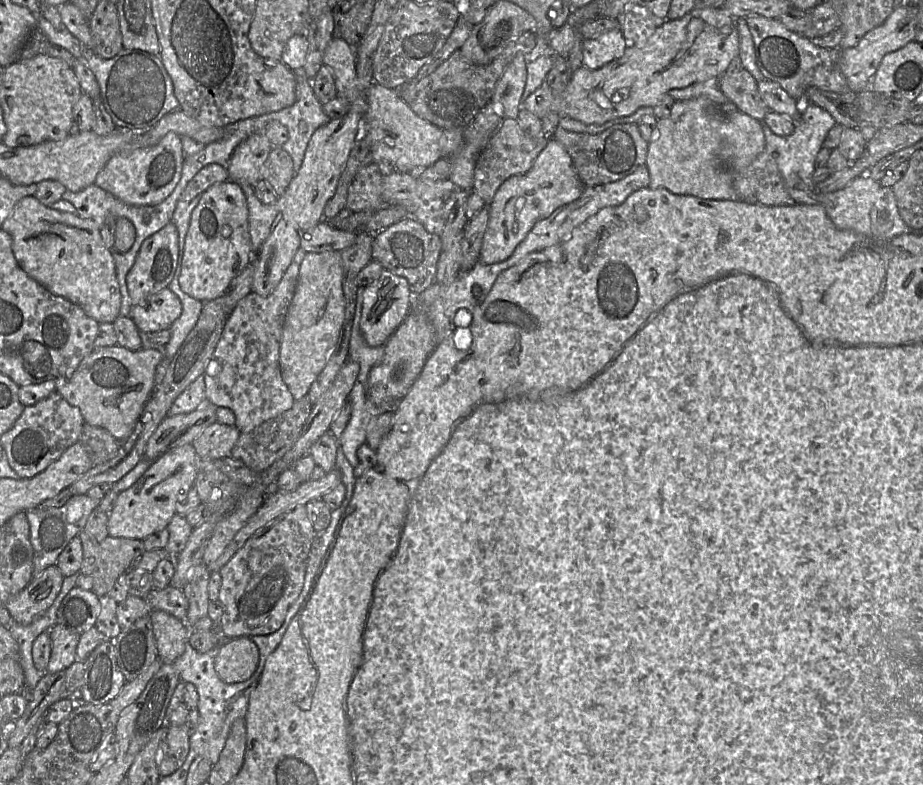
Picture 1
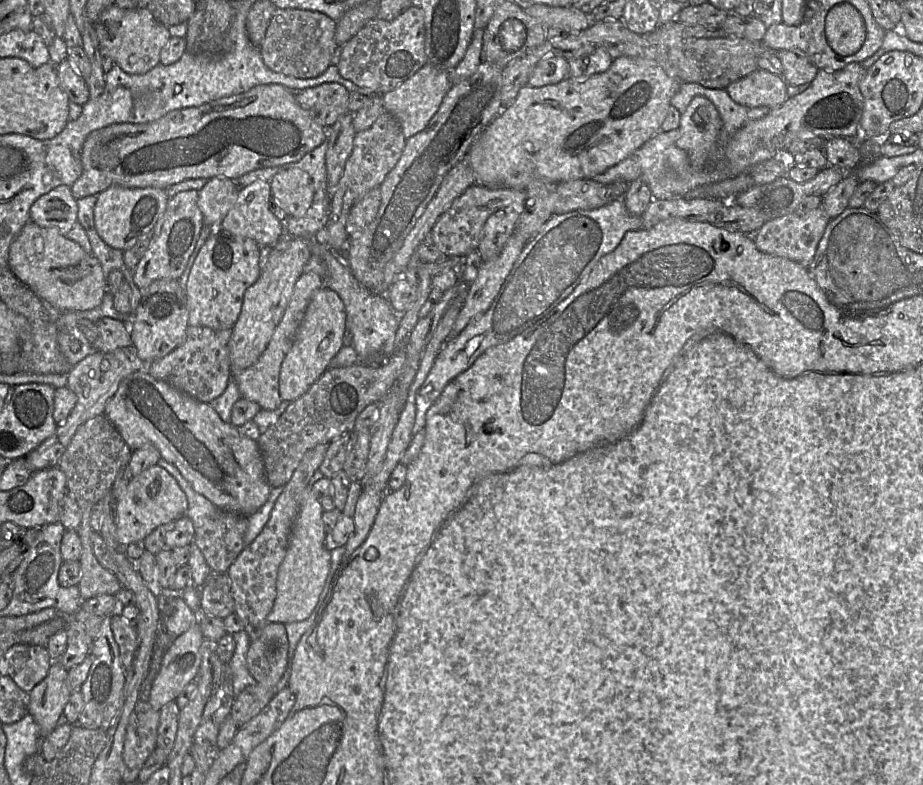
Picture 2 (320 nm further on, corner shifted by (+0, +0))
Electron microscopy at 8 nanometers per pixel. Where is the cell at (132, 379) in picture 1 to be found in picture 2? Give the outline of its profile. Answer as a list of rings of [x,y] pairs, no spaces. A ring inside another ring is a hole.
[[[147,370],[134,372],[124,378],[107,402],[104,415],[115,426],[132,451],[154,446],[161,458],[178,468],[193,489],[206,497],[220,510],[249,517],[268,500],[271,486],[267,482],[262,455],[256,440],[242,435],[238,427],[221,420],[217,412],[169,383],[155,379]]]

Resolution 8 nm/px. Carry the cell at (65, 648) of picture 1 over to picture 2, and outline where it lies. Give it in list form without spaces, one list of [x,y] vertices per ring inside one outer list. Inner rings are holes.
[[[53,660],[47,676],[29,692],[28,712],[39,726],[40,739],[58,727],[57,722],[71,694],[68,671],[60,660]]]

